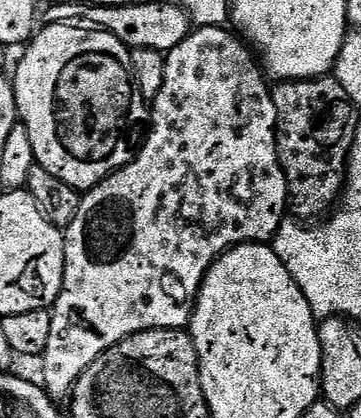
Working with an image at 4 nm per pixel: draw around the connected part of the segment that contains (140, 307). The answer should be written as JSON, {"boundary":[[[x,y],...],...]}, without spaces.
{"boundary":[[[225,26],[199,27],[191,30],[190,36],[180,45],[176,45],[176,49],[169,51],[166,55],[164,85],[158,96],[152,100],[154,124],[150,127],[150,136],[147,137],[142,152],[135,157],[134,163],[128,164],[127,167],[119,166],[101,183],[85,192],[80,209],[76,213],[76,221],[72,221],[72,225],[65,228],[66,264],[62,291],[52,308],[52,333],[48,333],[48,345],[40,356],[40,383],[45,387],[47,395],[55,401],[69,400],[84,369],[88,369],[88,365],[92,365],[92,361],[96,361],[96,357],[103,355],[109,347],[124,341],[130,335],[138,335],[141,331],[189,328],[190,318],[194,316],[194,309],[198,306],[202,282],[209,274],[210,267],[226,251],[239,247],[242,243],[269,244],[287,218],[288,192],[286,178],[278,160],[278,110],[274,104],[274,92],[271,84],[266,84],[267,76],[255,52],[233,30],[226,30]]]}

